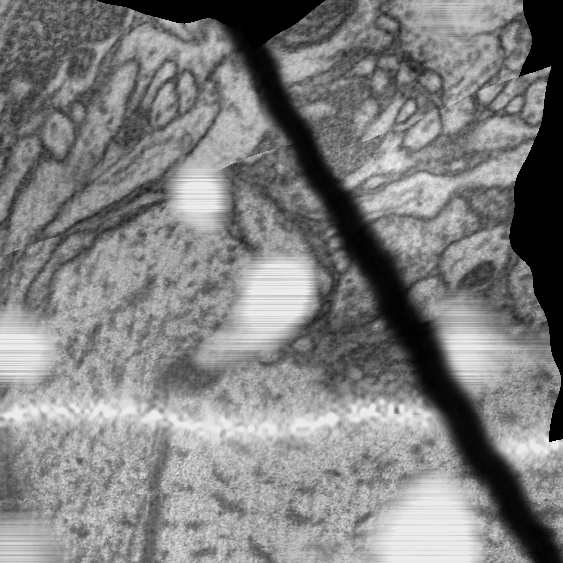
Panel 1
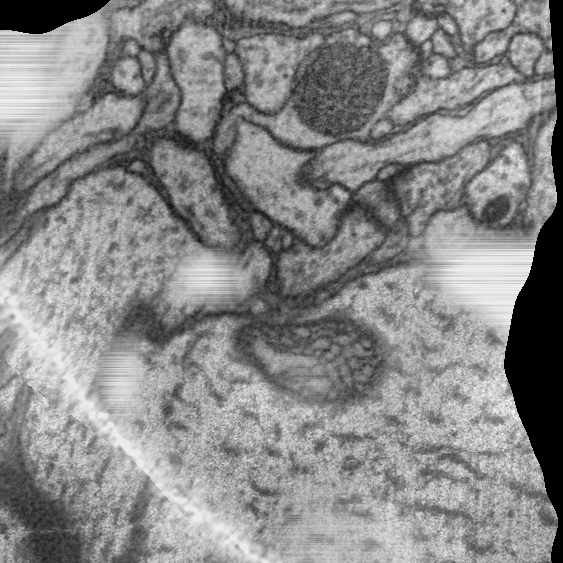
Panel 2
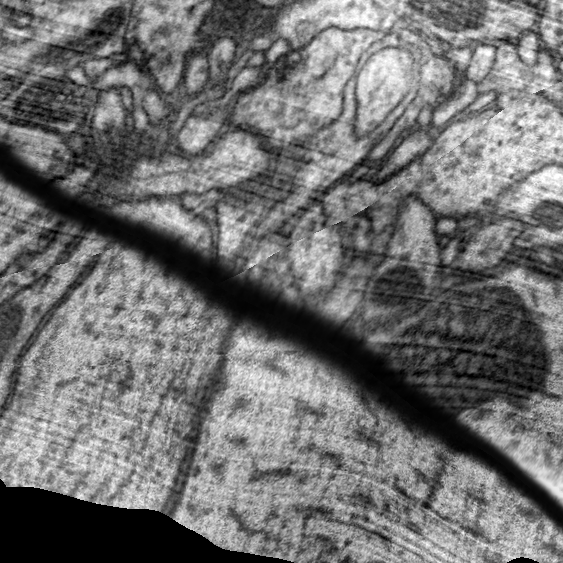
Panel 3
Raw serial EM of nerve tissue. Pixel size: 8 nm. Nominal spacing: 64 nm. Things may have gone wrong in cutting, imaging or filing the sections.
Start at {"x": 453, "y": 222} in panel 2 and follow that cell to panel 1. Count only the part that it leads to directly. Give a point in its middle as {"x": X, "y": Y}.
{"x": 428, "y": 300}

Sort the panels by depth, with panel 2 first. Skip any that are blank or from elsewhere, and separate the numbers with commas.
2, 1, 3

